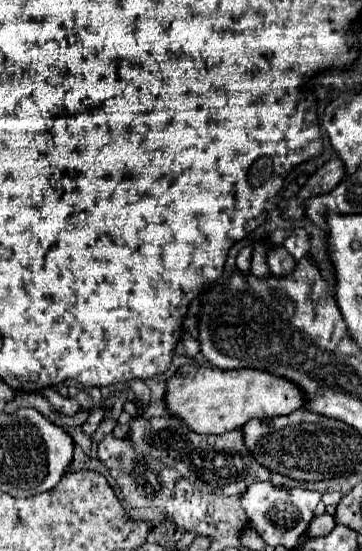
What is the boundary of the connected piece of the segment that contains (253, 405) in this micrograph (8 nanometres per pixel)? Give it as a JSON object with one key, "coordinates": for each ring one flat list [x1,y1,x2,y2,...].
{"coordinates":[[184,364,174,376,166,380,164,394,166,410,180,418,192,432,198,434,224,434,240,428,250,418,282,416,302,410,302,390,278,376,260,370,220,370]]}

